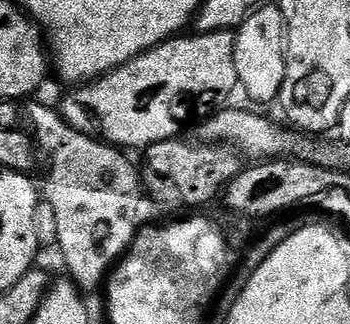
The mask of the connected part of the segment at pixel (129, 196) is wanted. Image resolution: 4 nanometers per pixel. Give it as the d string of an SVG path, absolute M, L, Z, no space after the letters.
M31 100L25 106L25 122L31 125L29 134L40 147L55 146L51 150L51 163L47 166L47 175L41 182L42 201L53 204L57 216L57 250L63 253L63 262L67 265L70 281L80 291L95 290L104 285L109 271L127 253L141 225L139 209L145 202L145 190L141 185L141 174L122 149L116 148L98 138L90 138L63 121L58 109L46 106L43 102Z

